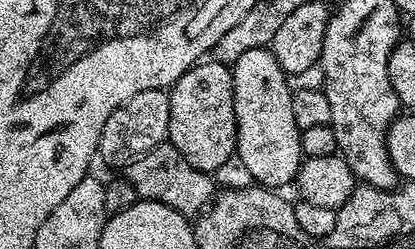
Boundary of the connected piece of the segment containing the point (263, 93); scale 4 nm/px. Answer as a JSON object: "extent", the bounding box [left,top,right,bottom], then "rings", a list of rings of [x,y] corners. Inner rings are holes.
{"extent":[231,47,305,190],"rings":[[[267,47],[245,51],[245,55],[241,55],[233,62],[231,74],[233,75],[233,107],[237,123],[235,140],[237,161],[247,168],[252,182],[268,189],[282,190],[284,188],[282,185],[287,185],[290,181],[292,184],[298,178],[299,166],[305,160],[299,138],[301,131],[297,127],[297,119],[293,119],[292,82]]]}

